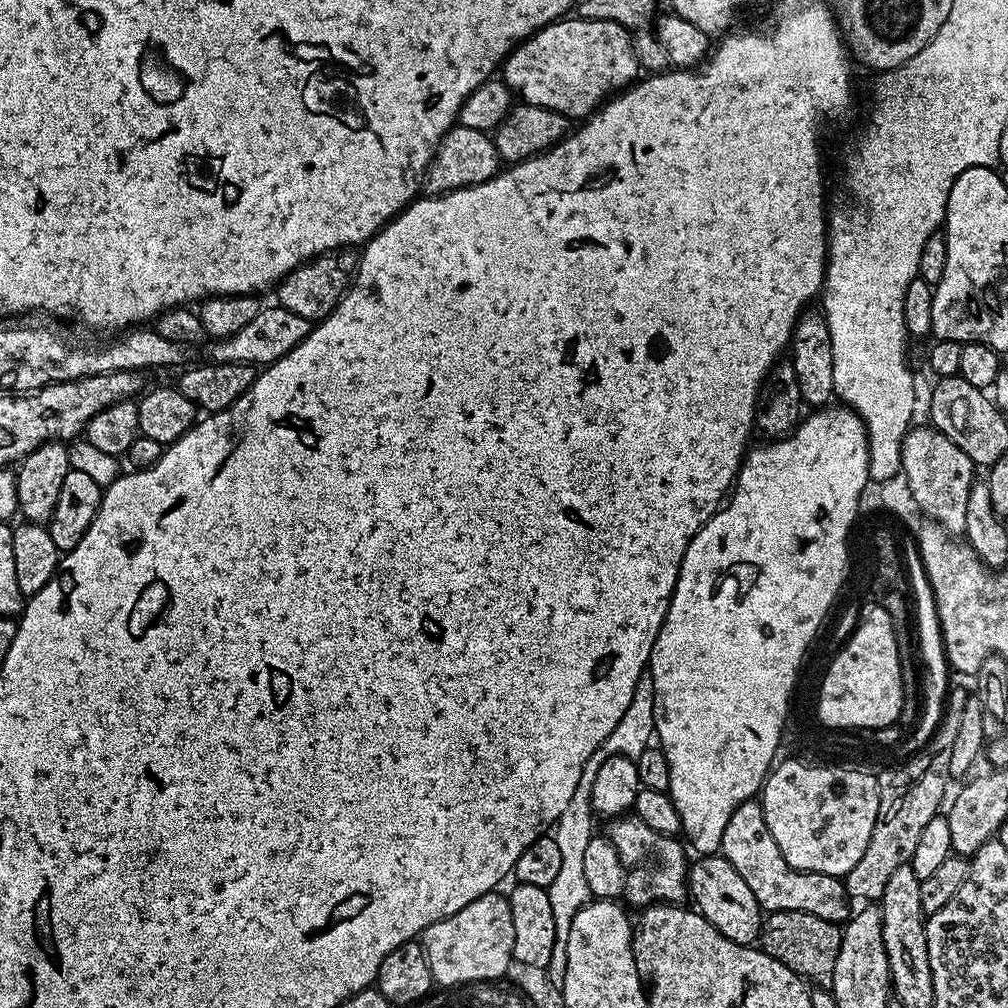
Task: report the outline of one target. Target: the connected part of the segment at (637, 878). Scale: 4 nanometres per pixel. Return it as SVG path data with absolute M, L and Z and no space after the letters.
M628 814L616 818L606 829L606 835L614 850L618 850L618 858L622 858L624 867L625 901L647 906L661 902L680 902L689 895L688 870L689 857L684 857L685 845L675 836L658 834L658 830L650 830L646 822L637 820L635 815Z

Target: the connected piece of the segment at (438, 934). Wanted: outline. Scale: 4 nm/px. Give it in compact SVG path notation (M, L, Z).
M493 890L488 892L482 898L478 898L474 902L470 902L470 906L462 906L462 910L458 910L458 914L450 914L450 918L442 918L442 922L434 922L434 926L430 926L422 934L422 943L424 953L426 954L426 962L430 962L430 970L432 976L443 980L445 983L453 980L472 980L473 978L492 978L499 981L501 976L508 972L508 967L513 967L512 951L514 950L514 918L510 918L510 906L508 905L507 895L501 894L499 891Z

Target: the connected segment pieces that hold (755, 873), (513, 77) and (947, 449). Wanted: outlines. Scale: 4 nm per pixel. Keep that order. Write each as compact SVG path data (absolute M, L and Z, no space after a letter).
M759 799L742 802L742 806L730 814L726 830L722 830L719 855L725 856L730 866L742 874L746 886L750 886L750 891L754 898L758 898L765 913L798 910L838 925L843 925L850 915L850 897L841 877L799 872L790 866L790 862L786 862L786 858L782 858L782 850L778 850L778 842L774 842L770 826L766 826L766 814Z
M561 18L513 48L504 59L502 79L525 104L546 106L546 110L554 110L569 118L587 118L605 103L606 98L627 89L637 79L641 66L636 61L632 38L633 33L618 22Z
M931 426L916 427L909 427L900 451L913 500L929 521L941 524L947 532L963 533L966 526L966 502L974 483L973 462L938 429Z

